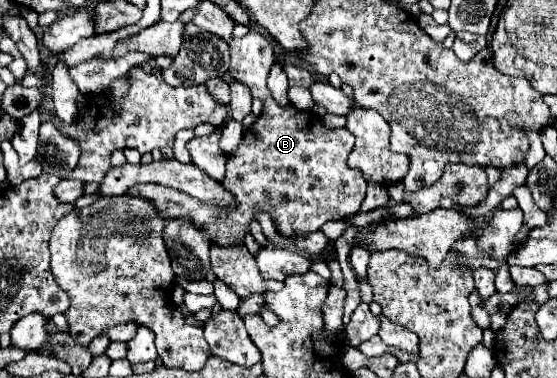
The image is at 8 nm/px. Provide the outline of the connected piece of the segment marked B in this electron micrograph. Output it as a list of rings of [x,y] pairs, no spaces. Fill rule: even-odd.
[[[251,31],[241,39],[233,39],[229,45],[231,45],[231,67],[229,67],[231,77],[247,85],[253,97],[263,99],[263,115],[259,115],[257,121],[245,131],[237,153],[233,153],[231,159],[227,161],[227,175],[225,175],[223,187],[235,197],[235,205],[231,205],[231,209],[219,209],[219,205],[203,205],[201,201],[187,197],[187,193],[171,189],[167,185],[159,185],[159,183],[131,187],[129,193],[131,195],[139,193],[151,199],[165,219],[171,219],[171,217],[189,219],[197,229],[203,229],[203,233],[207,233],[209,241],[215,241],[217,245],[245,245],[245,235],[251,231],[249,225],[251,221],[257,219],[255,213],[259,213],[259,209],[267,211],[273,217],[277,231],[287,237],[293,237],[297,231],[301,233],[311,233],[311,229],[319,231],[323,223],[329,219],[349,219],[357,215],[361,201],[365,199],[367,181],[363,179],[359,171],[347,167],[347,155],[353,149],[355,137],[351,137],[351,133],[345,127],[325,129],[321,125],[319,115],[315,115],[313,111],[299,111],[293,105],[279,107],[273,101],[267,89],[267,75],[269,75],[271,65],[275,63],[275,53],[273,53],[273,45],[269,43],[265,35]]]

